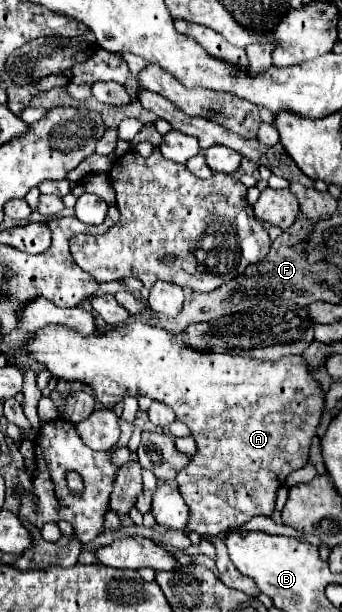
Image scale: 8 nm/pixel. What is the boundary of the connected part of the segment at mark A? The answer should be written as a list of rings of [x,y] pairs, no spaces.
[[[142,322],[122,324],[122,326],[116,326],[116,328],[110,328],[110,330],[102,332],[102,334],[92,334],[92,336],[84,336],[84,334],[80,334],[80,332],[76,332],[76,330],[68,328],[68,326],[44,326],[42,330],[38,330],[34,334],[28,334],[28,340],[20,348],[22,348],[26,358],[38,362],[44,370],[48,370],[52,374],[52,378],[66,380],[66,382],[88,384],[94,390],[96,400],[100,400],[104,404],[104,408],[112,408],[126,394],[132,394],[132,396],[148,394],[150,398],[168,404],[176,412],[176,418],[180,418],[190,428],[190,434],[196,440],[196,454],[194,454],[192,462],[184,470],[180,470],[180,474],[176,476],[178,490],[180,490],[182,498],[186,500],[186,504],[190,508],[190,522],[188,522],[184,532],[196,532],[200,536],[220,536],[228,528],[242,526],[248,520],[252,520],[254,516],[272,516],[274,502],[276,502],[276,490],[284,484],[284,480],[286,480],[286,476],[290,472],[294,472],[294,470],[308,464],[310,442],[312,442],[312,438],[316,434],[316,426],[318,426],[318,422],[322,418],[322,412],[324,412],[324,392],[320,390],[318,382],[312,378],[312,372],[304,366],[304,358],[288,356],[288,358],[282,358],[278,362],[256,362],[252,358],[230,356],[230,354],[200,354],[200,352],[194,352],[192,348],[188,348],[184,344],[176,344],[174,336],[168,334],[166,330],[162,330],[158,326],[148,326],[148,324],[142,324]]]

